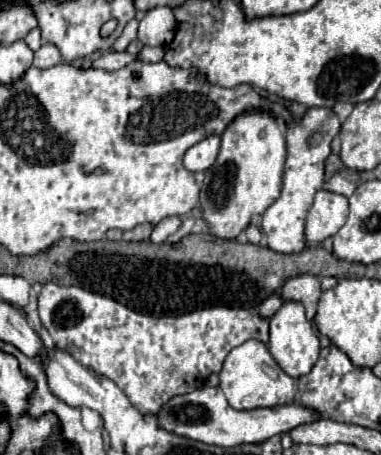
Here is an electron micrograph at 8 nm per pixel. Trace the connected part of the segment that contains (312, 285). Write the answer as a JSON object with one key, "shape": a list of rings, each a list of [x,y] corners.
{"shape":[[[299,275],[299,277],[289,279],[281,289],[281,297],[285,301],[303,301],[305,311],[307,311],[307,319],[313,321],[315,311],[317,311],[317,301],[321,297],[319,277]]]}

